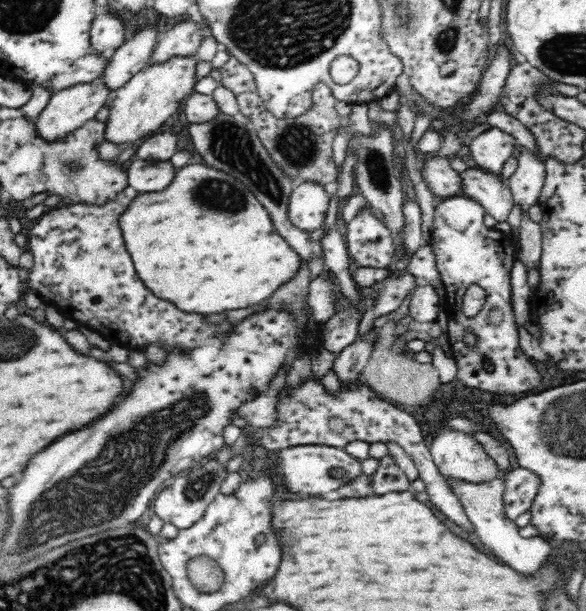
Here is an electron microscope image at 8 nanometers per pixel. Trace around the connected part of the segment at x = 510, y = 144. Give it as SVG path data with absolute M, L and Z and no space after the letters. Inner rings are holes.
M495 126L484 130L472 140L465 157L473 166L504 182L502 167L506 159L514 156L516 150L516 139L512 134Z

